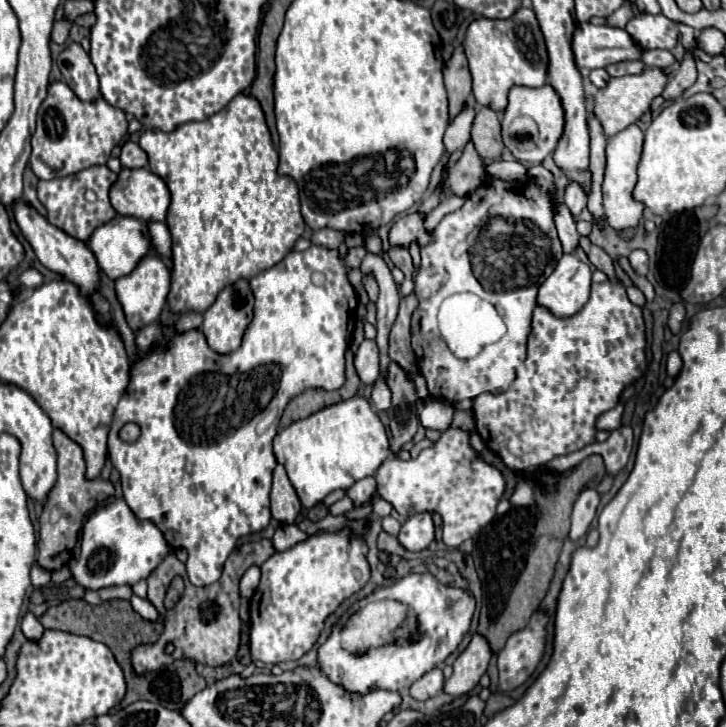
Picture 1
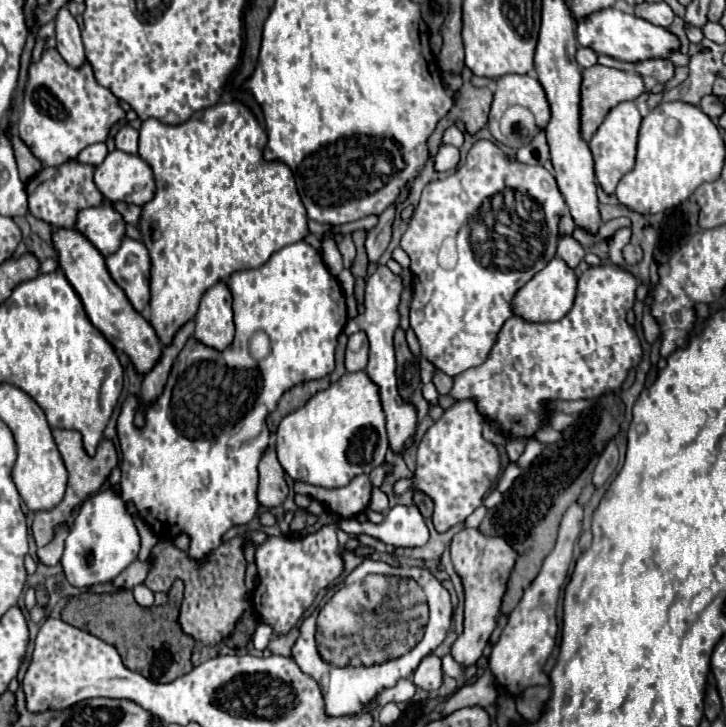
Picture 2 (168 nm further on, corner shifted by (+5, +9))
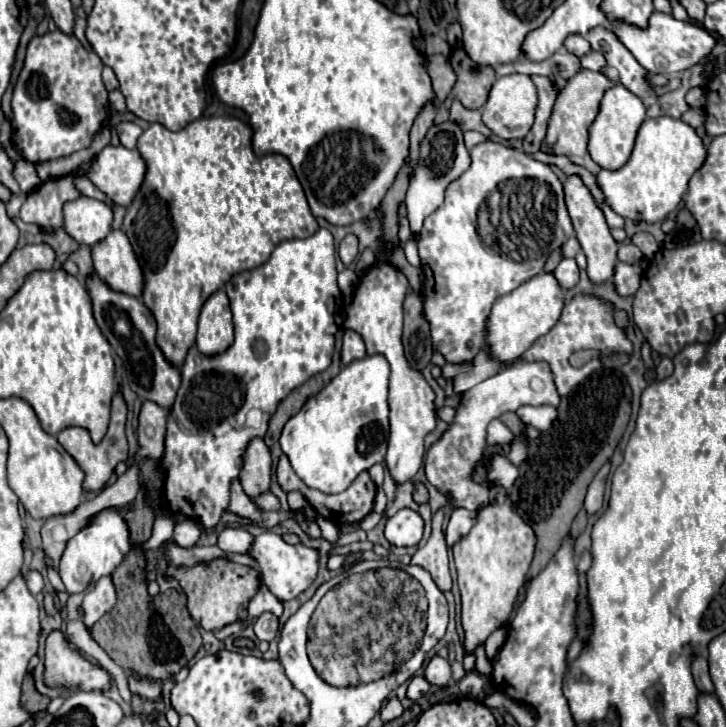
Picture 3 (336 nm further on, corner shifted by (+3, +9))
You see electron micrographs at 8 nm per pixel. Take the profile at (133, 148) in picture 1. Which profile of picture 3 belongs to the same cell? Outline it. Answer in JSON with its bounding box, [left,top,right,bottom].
[116,122,142,148]

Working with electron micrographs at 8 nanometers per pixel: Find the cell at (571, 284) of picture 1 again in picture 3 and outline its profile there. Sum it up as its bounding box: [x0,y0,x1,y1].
[486,272,564,364]

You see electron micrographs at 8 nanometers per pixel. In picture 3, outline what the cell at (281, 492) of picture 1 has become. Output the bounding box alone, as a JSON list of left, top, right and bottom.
[240,438,272,498]

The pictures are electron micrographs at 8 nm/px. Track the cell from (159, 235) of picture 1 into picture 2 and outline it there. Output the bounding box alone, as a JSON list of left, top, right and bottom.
[112,202,140,226]

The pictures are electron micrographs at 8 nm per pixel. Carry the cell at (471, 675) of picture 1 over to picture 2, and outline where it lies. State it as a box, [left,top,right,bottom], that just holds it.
[452,528,516,666]

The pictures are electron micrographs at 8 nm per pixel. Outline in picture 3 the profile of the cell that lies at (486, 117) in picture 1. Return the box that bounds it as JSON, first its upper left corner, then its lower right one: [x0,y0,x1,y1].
[450,46,496,110]

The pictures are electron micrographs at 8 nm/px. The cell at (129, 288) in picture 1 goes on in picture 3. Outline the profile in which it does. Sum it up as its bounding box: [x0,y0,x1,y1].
[92,230,144,298]

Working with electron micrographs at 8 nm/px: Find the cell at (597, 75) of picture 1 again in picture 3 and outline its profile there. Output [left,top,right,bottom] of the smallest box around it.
[564,34,592,58]

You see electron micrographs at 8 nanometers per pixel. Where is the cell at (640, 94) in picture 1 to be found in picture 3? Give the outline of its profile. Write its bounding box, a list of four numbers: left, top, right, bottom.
[542,70,616,160]

